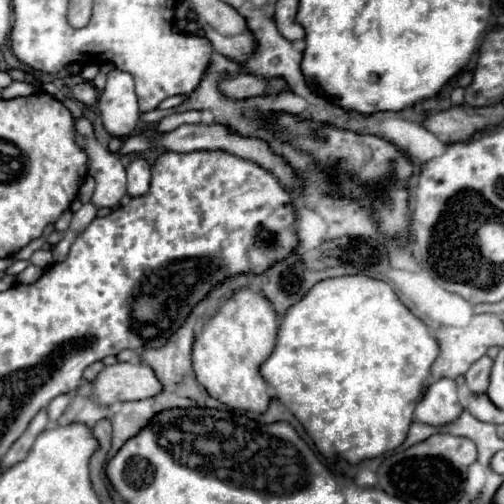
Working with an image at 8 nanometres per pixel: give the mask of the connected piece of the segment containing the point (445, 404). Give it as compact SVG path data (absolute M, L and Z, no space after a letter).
M438 379L434 381L422 399L416 405L414 419L428 425L444 425L454 421L462 411L458 401L456 381L454 379Z

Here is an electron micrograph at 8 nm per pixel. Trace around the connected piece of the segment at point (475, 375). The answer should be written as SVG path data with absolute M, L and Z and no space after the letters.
M482 357L478 359L466 373L466 385L470 389L470 393L474 395L482 395L488 389L488 373L492 367L492 359L490 357Z

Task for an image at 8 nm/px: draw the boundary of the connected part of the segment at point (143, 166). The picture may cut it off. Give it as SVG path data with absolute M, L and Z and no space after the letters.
M138 157L126 167L128 175L128 195L130 197L140 197L142 193L148 191L150 187L150 165L146 159Z

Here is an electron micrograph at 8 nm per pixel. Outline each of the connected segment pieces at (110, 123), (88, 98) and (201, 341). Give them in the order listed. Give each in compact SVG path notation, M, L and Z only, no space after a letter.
M118 69L108 73L106 89L100 95L98 109L102 125L112 137L128 137L136 131L140 109L134 93L134 79L130 73Z
M80 83L80 85L76 85L74 89L72 89L72 95L78 99L78 101L82 101L84 105L94 105L96 103L96 99L98 99L98 91L90 85L90 83Z
M252 289L236 291L204 323L202 333L194 339L192 367L196 379L212 397L222 401L230 409L264 413L272 399L272 393L266 381L262 381L260 365L272 353L276 333L278 319L272 303Z

